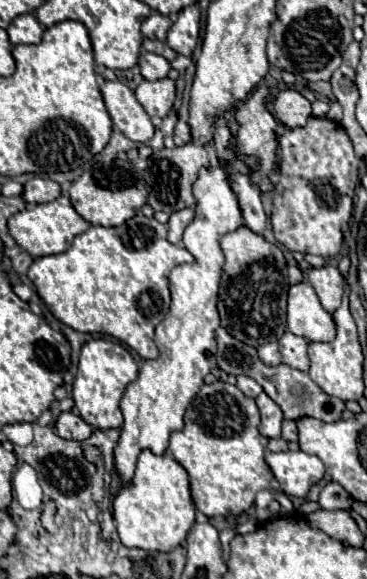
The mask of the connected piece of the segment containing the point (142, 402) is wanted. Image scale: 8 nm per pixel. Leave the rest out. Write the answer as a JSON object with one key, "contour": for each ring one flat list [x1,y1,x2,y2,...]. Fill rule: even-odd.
{"contour":[[237,156,237,162,233,166,229,166,227,170,223,168,223,164,219,162,217,166,211,166,209,170,201,170,199,178,193,186,193,194,197,198,197,210,195,210,195,218,193,222,185,228,183,234,183,244,185,248,195,256,193,264,181,264,177,268,173,268,171,276,169,276,169,288,171,288,171,310,165,316,165,320,155,328,155,344,159,348,159,358,157,360,145,360,143,366,139,368,139,376,135,382,131,382,121,398,121,412,123,412,123,428,121,428,121,436,119,442,115,446,115,472,121,478,123,486,129,486,133,482,133,474,135,474,135,462,137,456,141,454,141,450,151,450,157,456,165,454,167,444,169,444,169,436,177,430,181,430,183,426,183,416,185,410,189,406,189,402,195,398,197,390,203,386,203,378,211,372,211,368,215,366,215,338,213,332,219,326,219,314,217,314,217,290,219,290,219,280,221,280,221,272,223,272,223,252,219,248,219,240,221,236,225,236,227,232,237,230,243,224,243,216,237,204,237,196,233,194,233,190,229,188,229,182,225,178,227,172,243,172,247,174,247,166,243,164,243,160]]}

